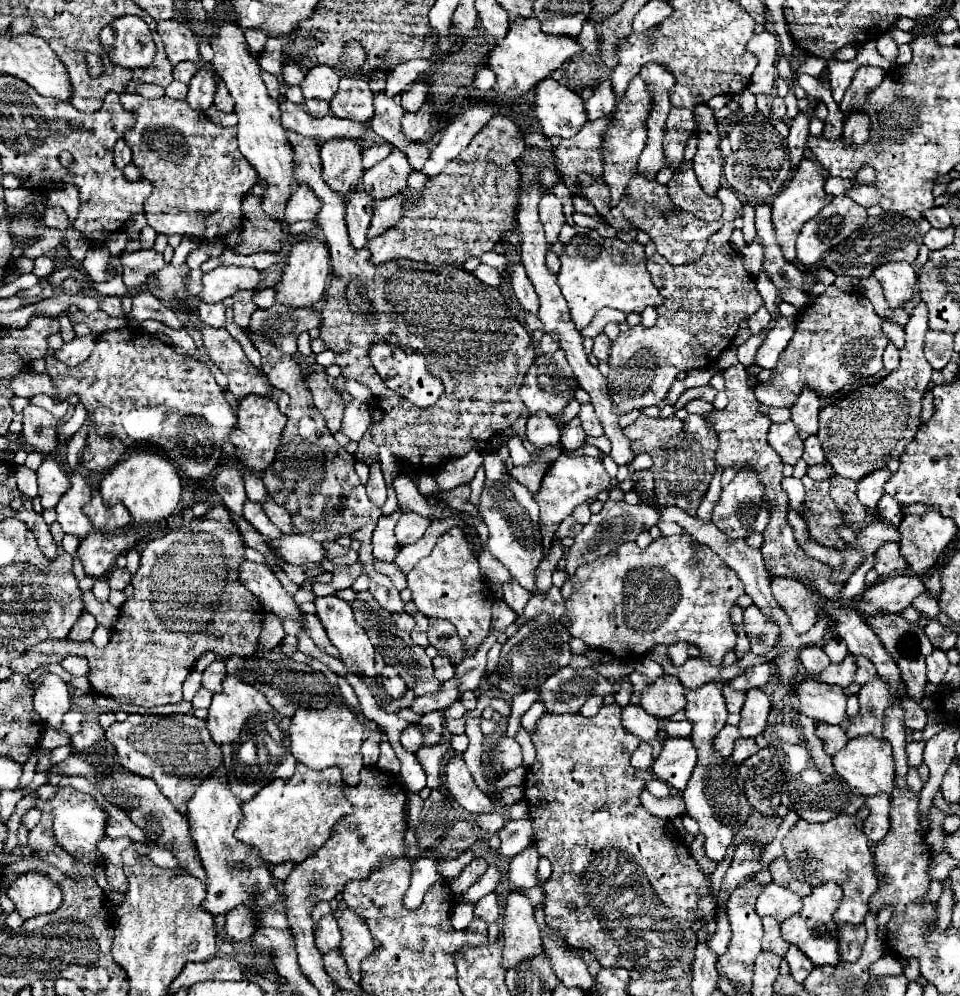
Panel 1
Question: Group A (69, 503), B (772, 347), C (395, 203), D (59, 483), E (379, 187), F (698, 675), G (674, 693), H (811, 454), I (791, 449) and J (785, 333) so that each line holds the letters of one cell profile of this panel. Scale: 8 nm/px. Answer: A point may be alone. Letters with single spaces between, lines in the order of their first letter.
A
B J
C
D
E
F
G
H
I

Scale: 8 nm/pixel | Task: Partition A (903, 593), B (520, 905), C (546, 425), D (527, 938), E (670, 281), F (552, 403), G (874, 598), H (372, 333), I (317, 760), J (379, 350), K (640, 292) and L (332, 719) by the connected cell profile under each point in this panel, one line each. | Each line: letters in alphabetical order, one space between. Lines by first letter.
A G
B D
C
E
F
H
I L
J
K

